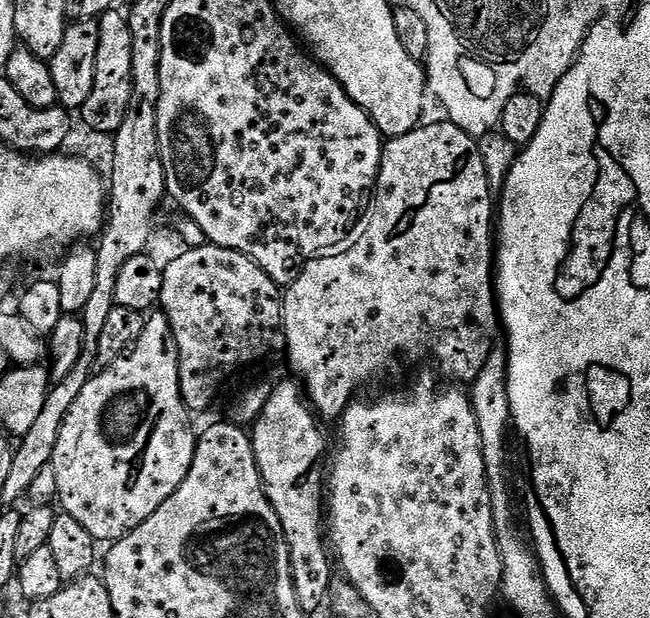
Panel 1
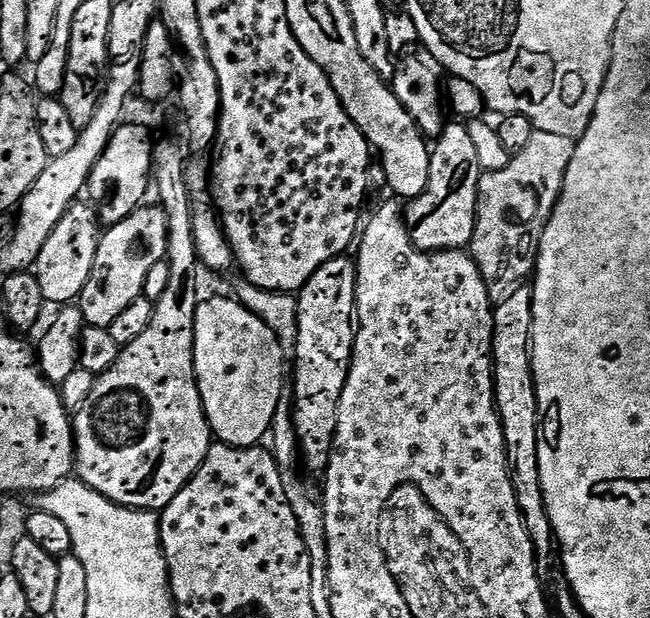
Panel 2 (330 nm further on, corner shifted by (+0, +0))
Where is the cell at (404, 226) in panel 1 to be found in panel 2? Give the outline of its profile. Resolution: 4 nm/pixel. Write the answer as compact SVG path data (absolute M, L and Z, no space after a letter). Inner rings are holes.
M456 122L460 124L445 123L443 132L440 133L435 141L434 147L431 149L432 157L430 158L430 182L426 186L426 190L415 200L411 201L406 208L406 219L408 222L408 233L412 235L412 242L420 249L421 252L450 252L453 250L464 250L472 243L472 235L474 234L474 226L476 225L476 195L478 194L478 182L482 175L482 169L478 160L478 153L475 150L473 139L468 133L468 125L464 122Z

